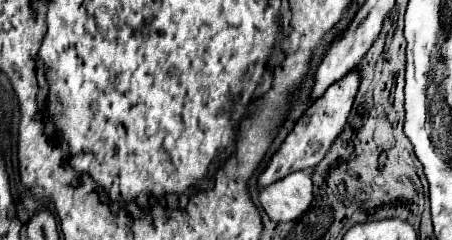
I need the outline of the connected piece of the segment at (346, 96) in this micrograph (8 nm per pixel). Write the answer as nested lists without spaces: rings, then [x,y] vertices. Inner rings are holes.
[[[351,71],[347,73],[341,81],[333,83],[323,97],[319,97],[305,113],[303,117],[297,121],[297,125],[293,127],[293,131],[287,135],[287,139],[281,143],[281,147],[275,151],[275,155],[269,159],[267,167],[263,169],[263,173],[259,175],[257,179],[257,187],[259,189],[265,189],[267,185],[287,177],[289,173],[295,173],[295,171],[301,171],[301,169],[309,169],[309,167],[315,167],[323,157],[325,153],[329,151],[331,143],[335,141],[335,137],[343,131],[345,123],[347,123],[347,117],[349,117],[349,111],[353,107],[353,101],[355,101],[355,95],[357,95],[357,89],[359,89],[359,73],[357,71]]]

